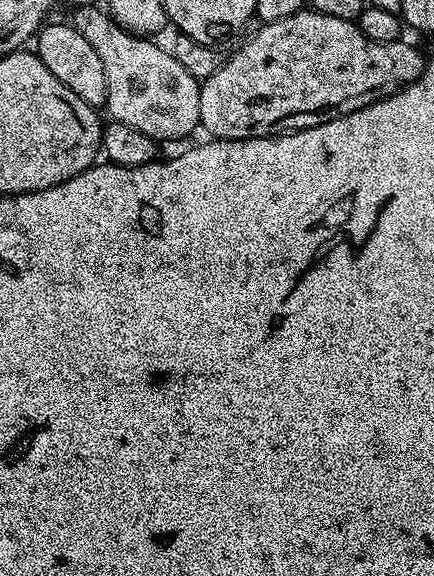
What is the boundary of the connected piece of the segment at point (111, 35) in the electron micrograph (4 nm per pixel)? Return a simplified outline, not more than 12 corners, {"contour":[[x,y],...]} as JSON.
{"contour":[[84,4],[106,112],[158,142],[200,128],[201,81],[167,47]]}

